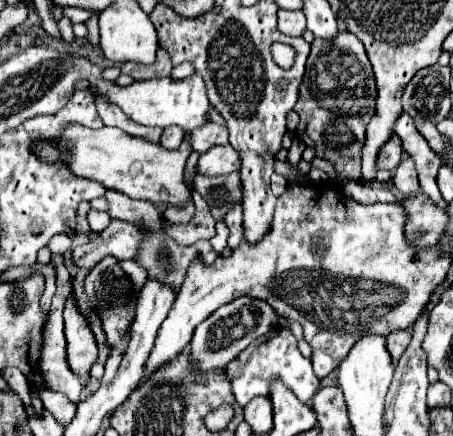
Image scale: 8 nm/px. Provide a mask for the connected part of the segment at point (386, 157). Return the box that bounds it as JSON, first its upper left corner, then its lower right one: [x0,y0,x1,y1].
[376,135,402,171]

